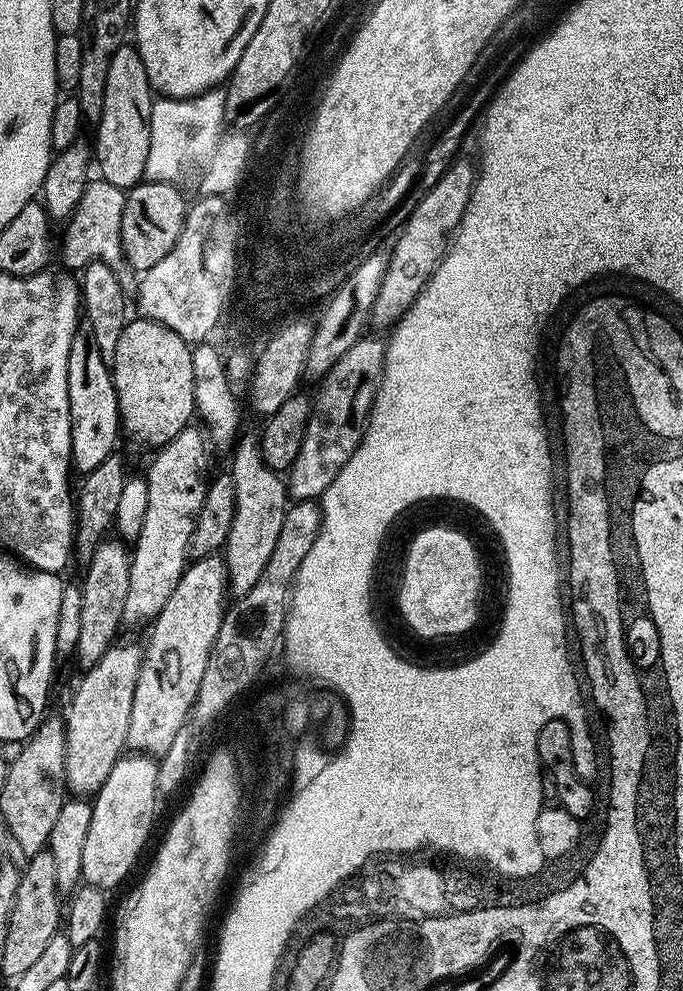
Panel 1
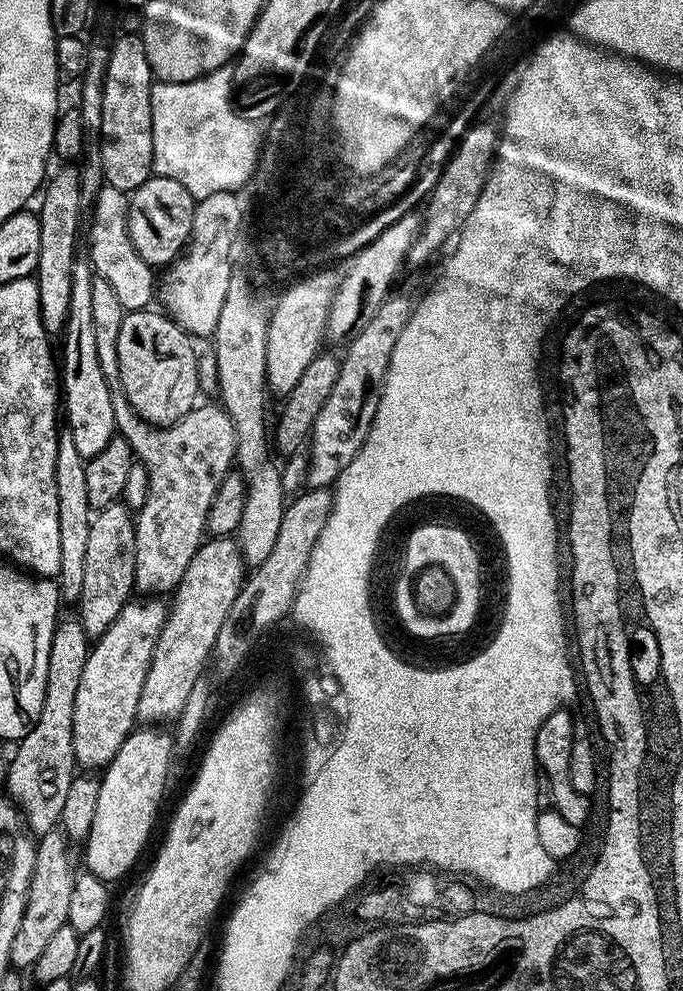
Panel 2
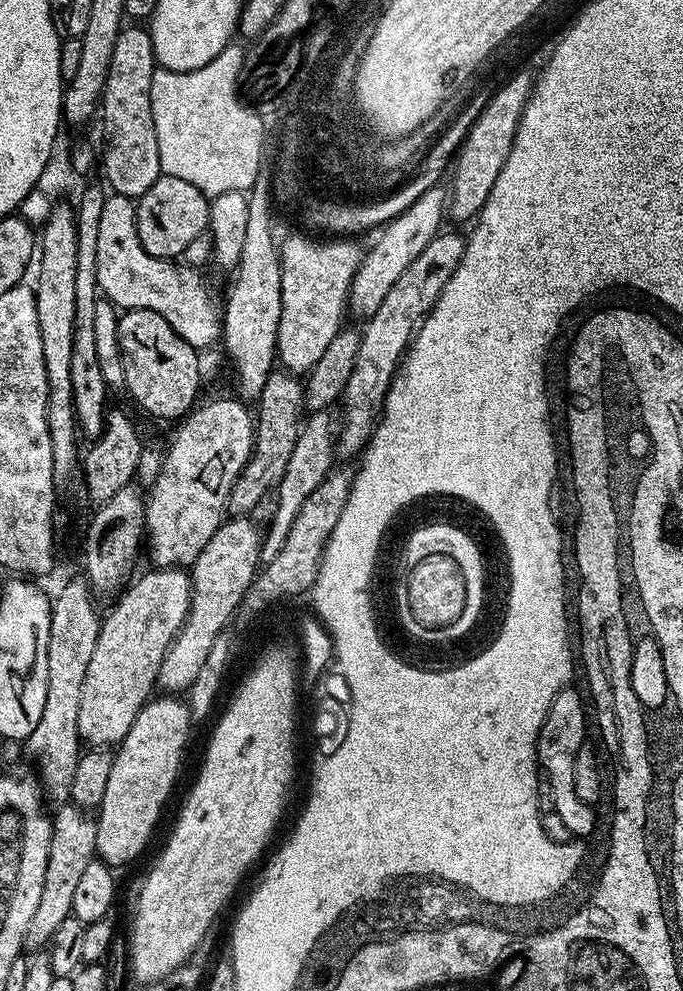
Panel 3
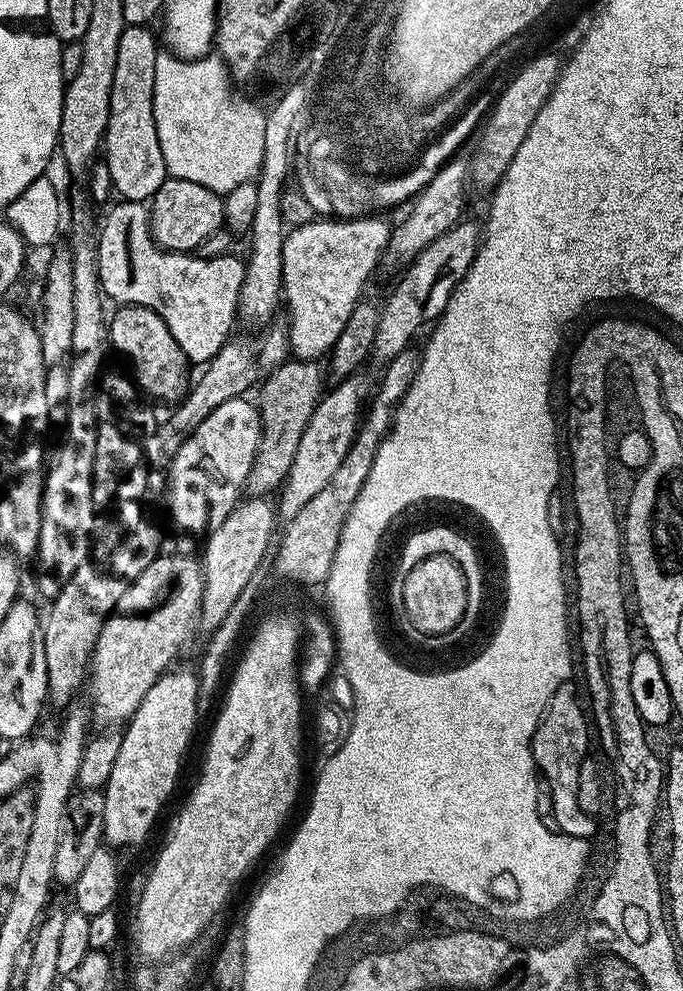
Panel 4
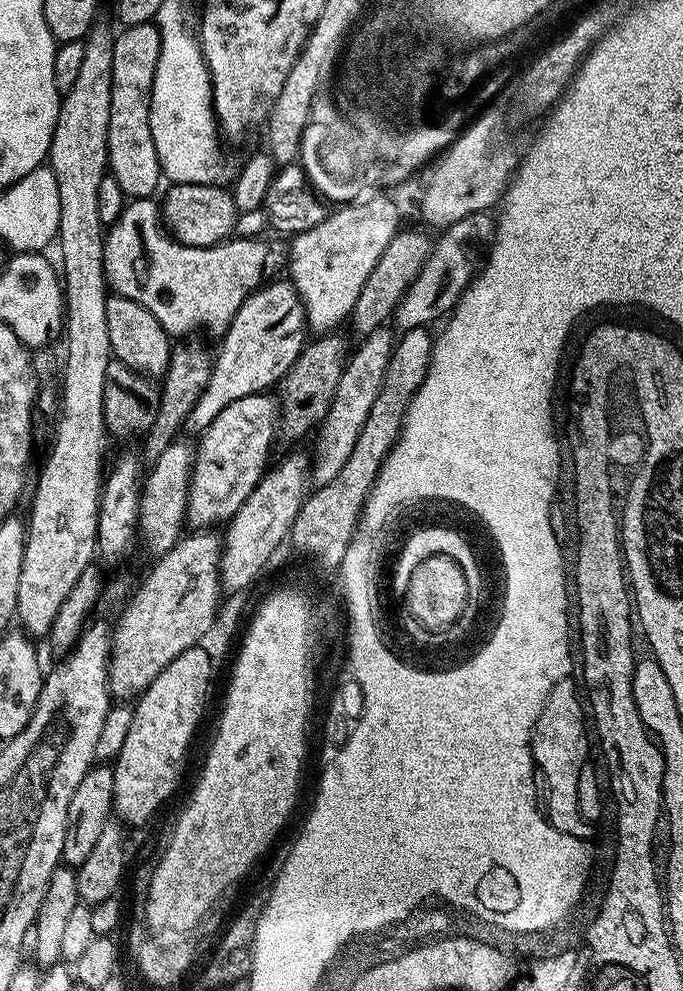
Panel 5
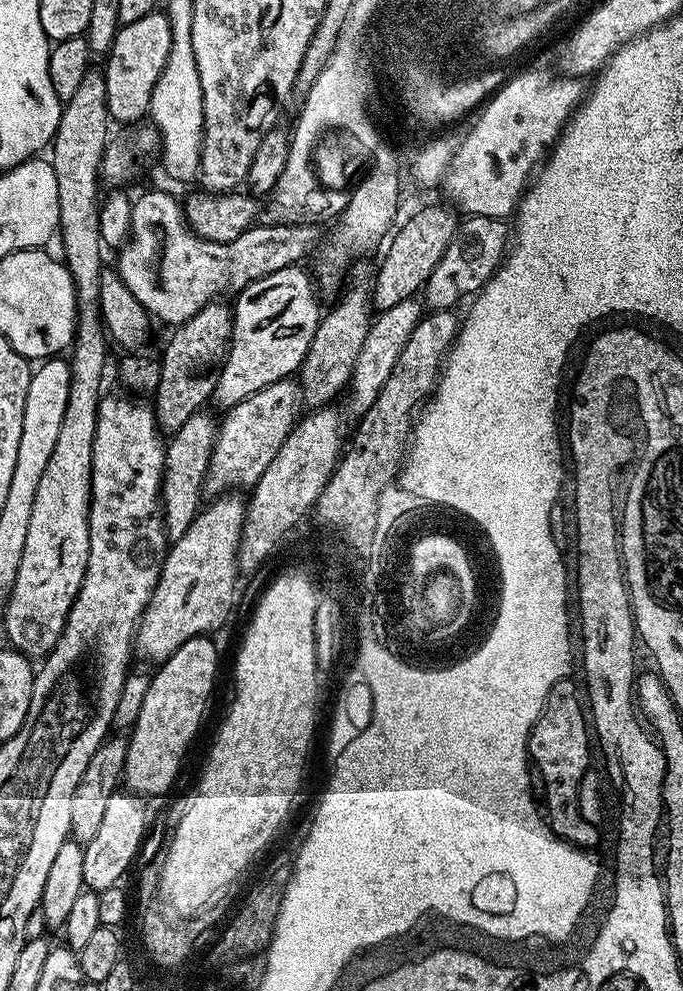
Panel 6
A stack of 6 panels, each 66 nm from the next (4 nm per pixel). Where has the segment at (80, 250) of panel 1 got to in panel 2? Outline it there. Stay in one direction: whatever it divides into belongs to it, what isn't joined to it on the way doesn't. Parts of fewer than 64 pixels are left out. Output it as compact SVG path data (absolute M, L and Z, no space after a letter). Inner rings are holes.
M103 187L97 196L97 202L90 211L92 217L92 225L87 225L86 240L88 236L88 252L87 259L90 261L96 276L106 278L106 282L110 282L110 286L114 286L114 294L118 294L118 298L122 302L122 306L126 310L144 310L149 307L148 304L158 292L158 276L156 278L153 265L147 264L138 254L138 250L134 250L134 242L130 242L130 234L128 233L128 198L129 193L118 190L117 188Z

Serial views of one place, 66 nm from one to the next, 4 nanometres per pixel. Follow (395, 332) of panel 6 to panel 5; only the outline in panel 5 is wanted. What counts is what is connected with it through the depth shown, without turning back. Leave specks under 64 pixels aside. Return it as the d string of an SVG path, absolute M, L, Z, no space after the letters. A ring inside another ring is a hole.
M388 326L372 331L361 339L358 350L355 349L349 357L342 378L339 379L334 402L331 403L326 416L316 430L316 435L318 435L316 448L312 450L310 464L310 478L315 487L332 482L340 469L344 467L344 463L348 461L384 380L392 349L396 343L395 333L393 336L391 331L393 332L393 329Z

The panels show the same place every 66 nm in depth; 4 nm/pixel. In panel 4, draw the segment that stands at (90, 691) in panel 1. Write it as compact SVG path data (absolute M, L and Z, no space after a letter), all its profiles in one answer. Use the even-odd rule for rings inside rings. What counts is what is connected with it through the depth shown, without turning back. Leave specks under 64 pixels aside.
M161 554L157 559L147 566L138 577L135 577L127 585L122 598L118 600L118 604L108 617L108 621L102 626L102 634L98 634L98 642L96 649L92 655L90 665L90 688L92 684L92 704L90 703L90 716L93 721L96 720L100 726L124 726L131 720L132 715L138 710L138 706L142 702L142 698L146 698L146 690L150 690L150 686L154 686L154 682L158 682L158 678L164 675L173 667L176 655L180 652L180 647L187 642L192 636L192 631L197 631L198 621L200 618L200 599L202 598L202 590L204 589L204 570L199 559L196 560L192 556L167 556Z

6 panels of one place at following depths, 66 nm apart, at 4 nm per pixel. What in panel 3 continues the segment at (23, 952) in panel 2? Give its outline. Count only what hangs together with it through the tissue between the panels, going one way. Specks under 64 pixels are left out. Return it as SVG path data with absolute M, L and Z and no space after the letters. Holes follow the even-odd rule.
M71 802L59 805L55 811L51 813L52 837L50 854L46 858L46 882L42 882L42 898L38 901L38 910L34 910L34 918L30 918L26 937L27 943L33 944L31 947L36 950L43 949L51 941L54 930L58 930L58 926L62 926L62 922L66 922L66 918L72 915L74 889L86 866L97 859L96 816Z

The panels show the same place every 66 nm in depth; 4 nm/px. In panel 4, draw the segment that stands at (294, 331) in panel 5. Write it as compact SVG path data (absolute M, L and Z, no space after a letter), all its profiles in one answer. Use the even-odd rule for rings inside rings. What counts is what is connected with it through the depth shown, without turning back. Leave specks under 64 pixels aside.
M273 323L265 327L261 336L244 336L241 340L229 339L228 343L218 350L218 354L208 361L200 377L195 377L183 400L175 405L176 408L168 417L161 419L150 435L144 437L144 460L152 470L167 470L172 465L174 454L182 450L182 442L194 434L210 413L222 406L222 402L230 402L230 398L238 398L248 394L257 387L258 381L279 364L289 359L288 334L283 323Z

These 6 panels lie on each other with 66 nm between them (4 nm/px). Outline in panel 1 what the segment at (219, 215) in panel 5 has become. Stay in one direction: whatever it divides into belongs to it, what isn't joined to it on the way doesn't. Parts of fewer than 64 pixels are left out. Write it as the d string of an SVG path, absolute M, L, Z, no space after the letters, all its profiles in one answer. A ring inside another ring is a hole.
M148 180L127 189L122 210L122 250L129 269L143 274L173 250L189 209L183 194L173 184Z

